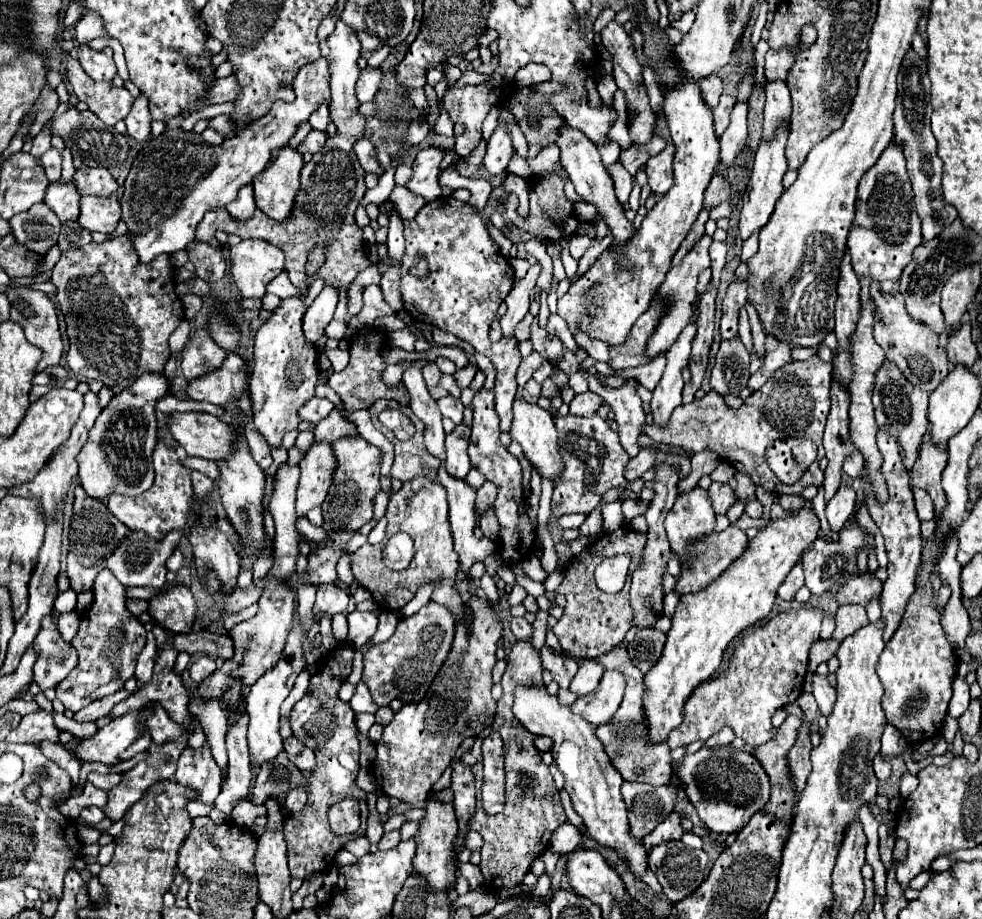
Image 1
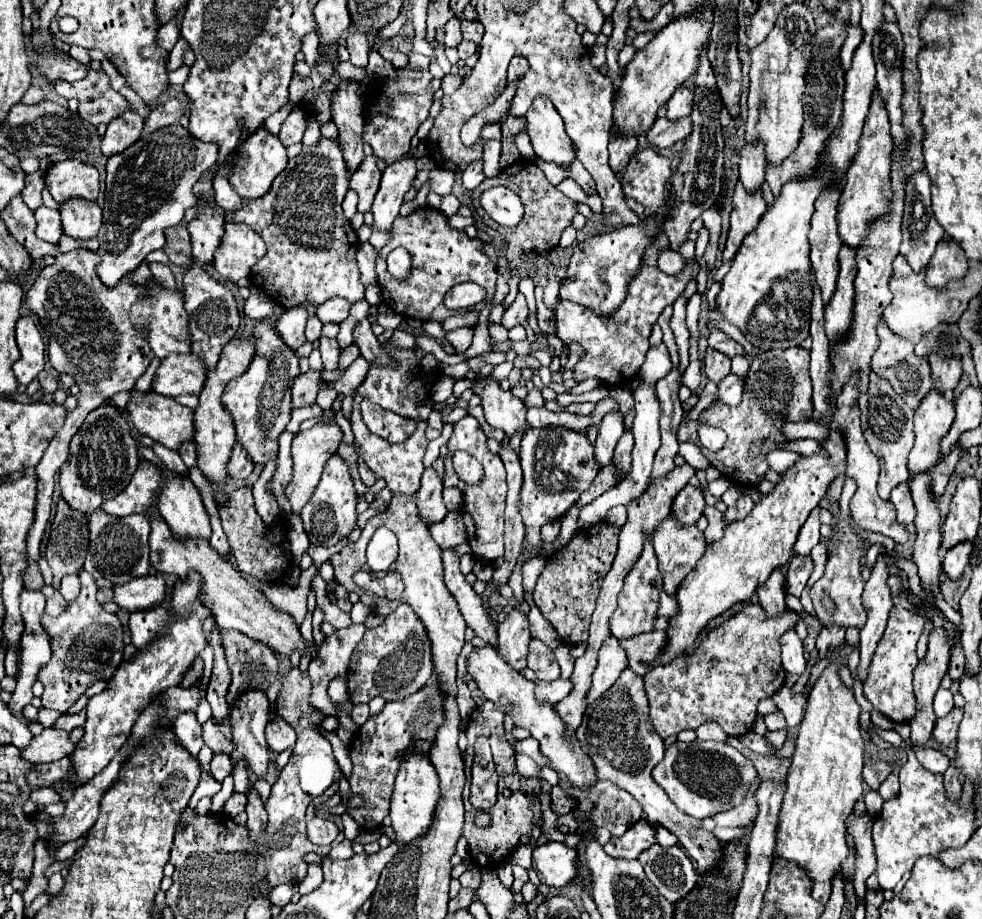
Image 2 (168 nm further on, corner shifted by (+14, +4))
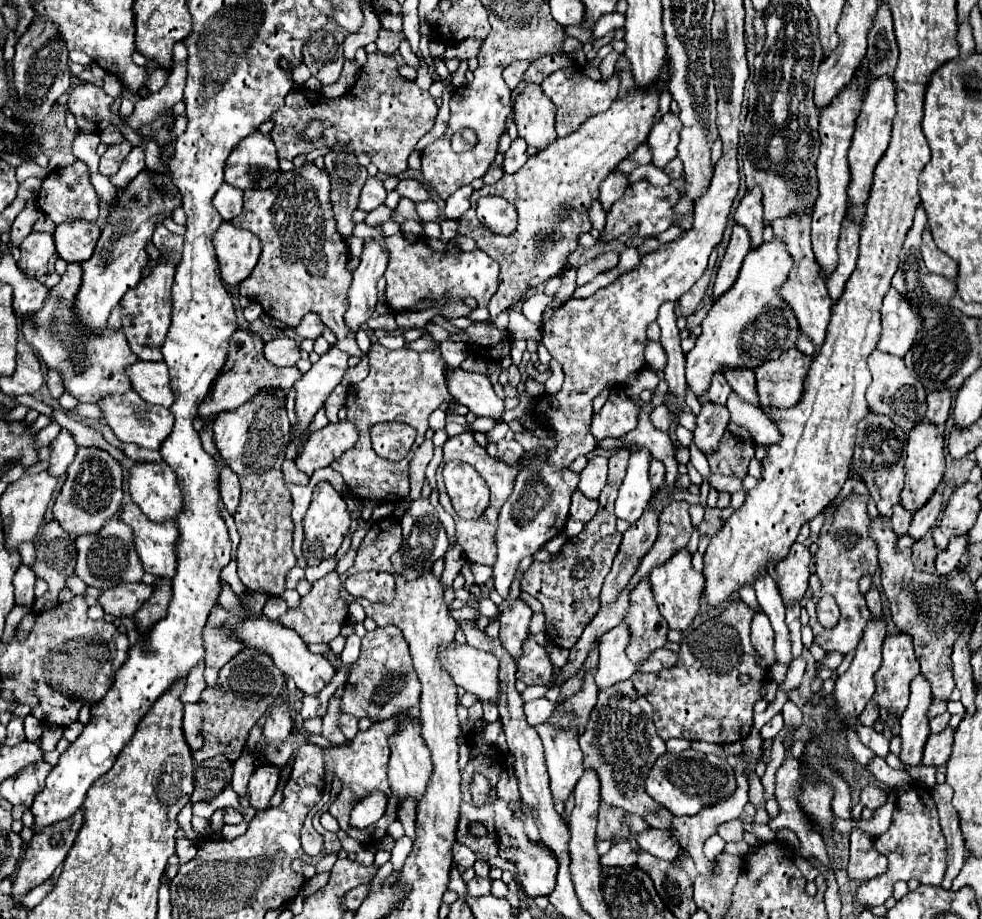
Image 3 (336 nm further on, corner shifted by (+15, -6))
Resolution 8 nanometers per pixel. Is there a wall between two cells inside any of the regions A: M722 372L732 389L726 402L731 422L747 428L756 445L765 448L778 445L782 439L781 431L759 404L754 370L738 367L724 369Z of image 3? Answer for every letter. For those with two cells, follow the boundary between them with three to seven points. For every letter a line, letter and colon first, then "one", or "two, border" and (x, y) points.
A: two, border (732, 390), (743, 399), (760, 407)

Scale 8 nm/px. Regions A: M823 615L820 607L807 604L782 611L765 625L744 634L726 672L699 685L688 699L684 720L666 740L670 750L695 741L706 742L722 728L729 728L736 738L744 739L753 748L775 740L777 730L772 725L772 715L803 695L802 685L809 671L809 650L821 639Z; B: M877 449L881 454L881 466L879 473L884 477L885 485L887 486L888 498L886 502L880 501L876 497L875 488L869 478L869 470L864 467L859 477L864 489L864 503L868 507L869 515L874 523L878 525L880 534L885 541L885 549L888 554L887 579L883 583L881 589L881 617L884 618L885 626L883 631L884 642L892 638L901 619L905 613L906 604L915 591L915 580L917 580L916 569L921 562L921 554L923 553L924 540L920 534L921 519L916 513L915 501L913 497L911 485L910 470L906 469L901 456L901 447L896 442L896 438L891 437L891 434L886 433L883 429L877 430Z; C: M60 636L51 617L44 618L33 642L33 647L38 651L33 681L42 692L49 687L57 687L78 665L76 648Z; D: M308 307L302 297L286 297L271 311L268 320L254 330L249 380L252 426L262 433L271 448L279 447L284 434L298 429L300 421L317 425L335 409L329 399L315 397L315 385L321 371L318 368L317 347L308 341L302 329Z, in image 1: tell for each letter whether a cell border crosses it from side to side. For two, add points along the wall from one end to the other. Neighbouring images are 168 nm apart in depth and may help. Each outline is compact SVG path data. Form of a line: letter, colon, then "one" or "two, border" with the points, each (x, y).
A: one
B: one
C: one
D: two, border (314, 397), (312, 396), (299, 407), (297, 414), (301, 420)

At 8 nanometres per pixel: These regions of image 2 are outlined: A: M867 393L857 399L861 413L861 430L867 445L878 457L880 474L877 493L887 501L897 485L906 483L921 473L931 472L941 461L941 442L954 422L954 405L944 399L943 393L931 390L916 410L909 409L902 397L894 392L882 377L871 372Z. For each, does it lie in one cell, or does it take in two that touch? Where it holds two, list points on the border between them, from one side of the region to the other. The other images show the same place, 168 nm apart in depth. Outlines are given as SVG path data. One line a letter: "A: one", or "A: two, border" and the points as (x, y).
A: two, border (915, 410), (912, 416), (914, 439), (906, 459), (906, 468), (911, 477)

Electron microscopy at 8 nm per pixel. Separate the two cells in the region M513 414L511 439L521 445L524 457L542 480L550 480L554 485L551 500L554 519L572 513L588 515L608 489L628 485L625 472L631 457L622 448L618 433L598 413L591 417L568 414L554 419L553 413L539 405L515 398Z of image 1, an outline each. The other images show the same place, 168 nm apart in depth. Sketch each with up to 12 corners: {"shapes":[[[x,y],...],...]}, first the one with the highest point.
{"shapes":[[[513,401],[513,442],[542,480],[564,470],[553,413]],[[598,413],[555,419],[552,517],[626,487],[630,456]]]}

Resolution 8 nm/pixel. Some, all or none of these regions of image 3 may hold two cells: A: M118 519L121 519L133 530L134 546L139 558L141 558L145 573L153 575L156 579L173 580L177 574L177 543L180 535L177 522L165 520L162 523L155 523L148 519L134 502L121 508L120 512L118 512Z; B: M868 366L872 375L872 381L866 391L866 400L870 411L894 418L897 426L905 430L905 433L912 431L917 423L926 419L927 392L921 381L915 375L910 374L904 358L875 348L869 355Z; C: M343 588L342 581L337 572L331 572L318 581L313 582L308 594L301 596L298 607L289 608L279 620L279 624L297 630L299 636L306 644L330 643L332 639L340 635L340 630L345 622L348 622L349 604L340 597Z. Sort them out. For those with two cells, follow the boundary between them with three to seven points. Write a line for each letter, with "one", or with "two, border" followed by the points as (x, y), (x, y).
A: one
B: one
C: one

